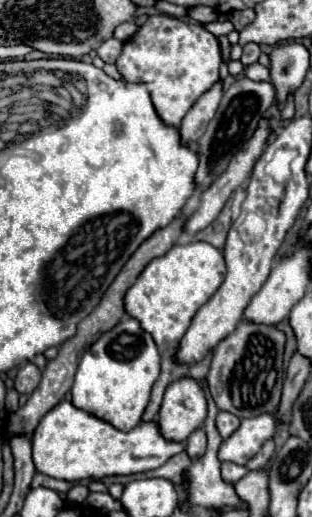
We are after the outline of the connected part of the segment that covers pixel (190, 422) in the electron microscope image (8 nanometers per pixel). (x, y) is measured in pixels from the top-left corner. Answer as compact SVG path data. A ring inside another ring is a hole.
M183 376L165 390L157 422L169 440L187 440L187 436L203 426L207 416L207 400L203 384Z

